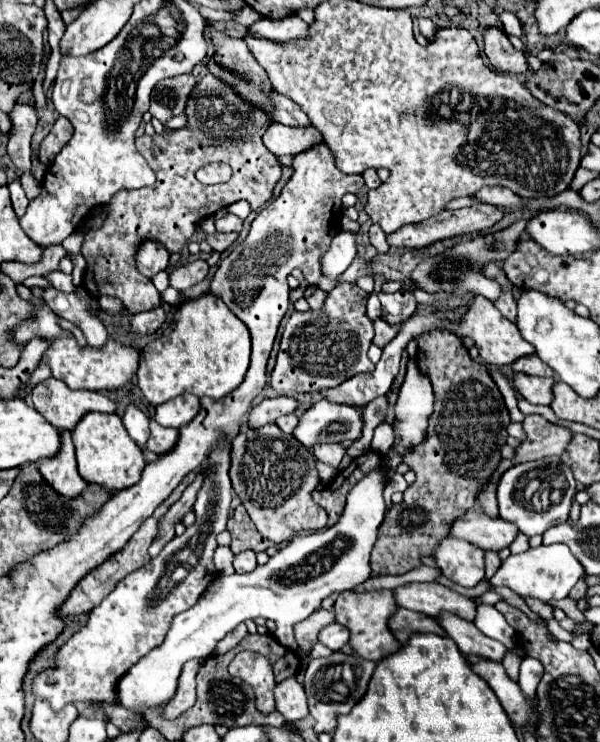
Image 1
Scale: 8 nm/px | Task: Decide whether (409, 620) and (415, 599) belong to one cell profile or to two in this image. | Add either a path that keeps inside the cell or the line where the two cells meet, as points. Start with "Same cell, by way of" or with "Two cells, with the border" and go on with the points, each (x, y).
Two cells, with the border (400, 607), (410, 609), (411, 611), (423, 613), (424, 616), (432, 617), (432, 620), (438, 620)

